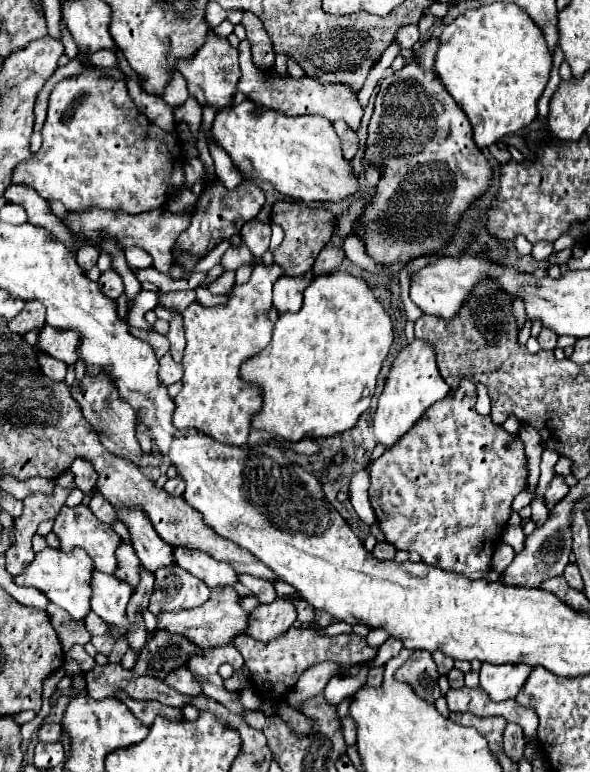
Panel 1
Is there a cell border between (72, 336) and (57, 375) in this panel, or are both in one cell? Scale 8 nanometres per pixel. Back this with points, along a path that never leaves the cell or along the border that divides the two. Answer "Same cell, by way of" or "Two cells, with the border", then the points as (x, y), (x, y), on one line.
Two cells, with the border (38, 351), (42, 350), (43, 352), (48, 353), (48, 355), (51, 355), (52, 357), (59, 359), (60, 361), (64, 361), (64, 363), (67, 366)

